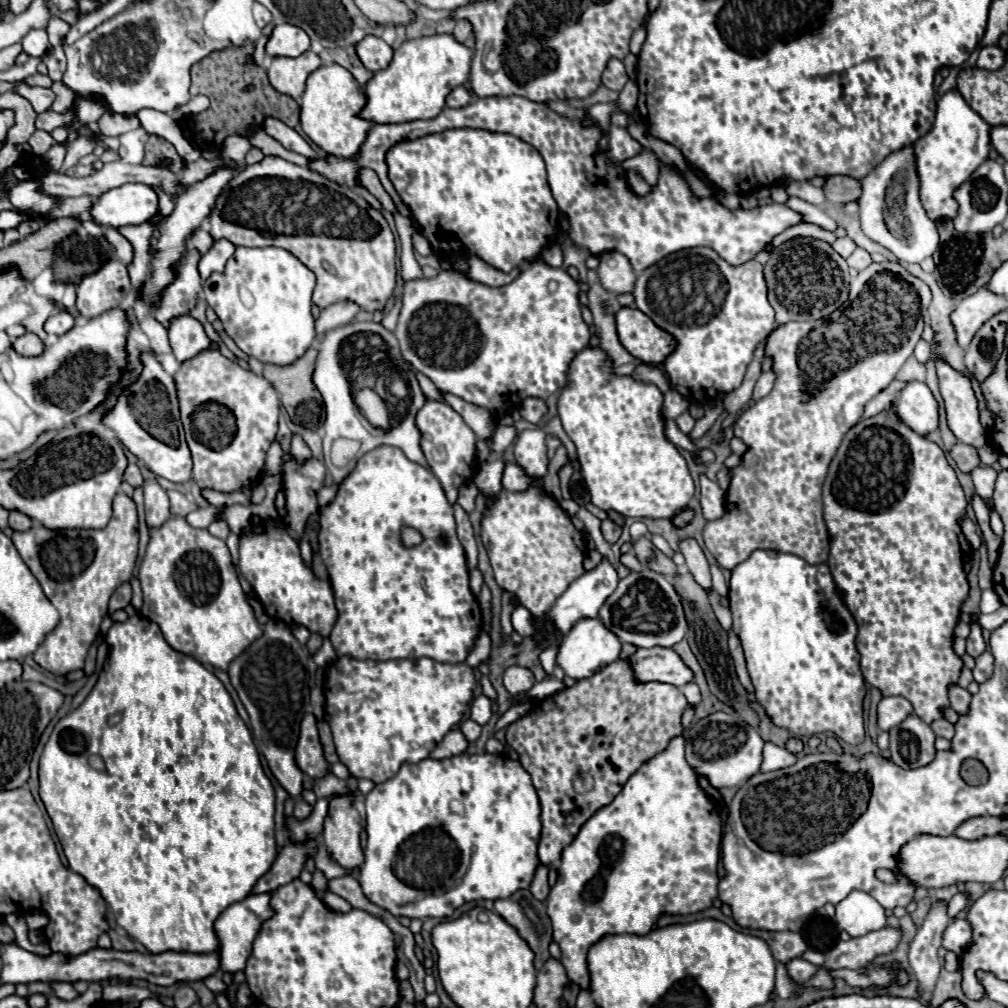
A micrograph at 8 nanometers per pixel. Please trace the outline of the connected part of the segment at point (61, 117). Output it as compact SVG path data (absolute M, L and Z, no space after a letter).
M72 108L65 114L58 114L51 109L38 115L36 119L36 127L48 133L51 133L57 127L65 127L69 129L74 119L74 111Z

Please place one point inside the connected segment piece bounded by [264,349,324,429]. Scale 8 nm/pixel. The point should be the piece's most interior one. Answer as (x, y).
(299, 397)

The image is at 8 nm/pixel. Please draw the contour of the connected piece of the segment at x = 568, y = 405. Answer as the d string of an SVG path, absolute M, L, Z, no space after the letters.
M586 345L570 361L568 381L558 397L558 415L564 431L578 449L580 473L596 507L604 511L612 509L632 519L668 519L692 499L694 481L686 459L668 437L660 437L664 435L662 391L652 383L634 379L632 375L616 375L612 359L600 345Z

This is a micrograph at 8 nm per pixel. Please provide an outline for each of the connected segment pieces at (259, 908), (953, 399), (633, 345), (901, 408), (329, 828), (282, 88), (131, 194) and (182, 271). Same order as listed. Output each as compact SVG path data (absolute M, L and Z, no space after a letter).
M272 893L248 895L246 899L232 903L232 907L222 911L222 915L216 919L214 927L216 927L216 935L220 939L220 969L222 971L236 973L246 967L246 961L252 953L252 943L254 943L262 923L274 915L274 911L270 907L270 899L272 899Z
M942 361L936 363L936 369L950 431L960 443L972 445L976 449L984 447L986 431L978 419L978 401L974 397L970 379Z
M622 307L616 313L618 339L628 353L652 365L662 365L666 355L674 349L674 339L652 323L642 311Z
M910 381L892 403L898 419L918 435L928 435L938 427L938 403L926 383Z
M336 797L330 801L322 839L330 859L334 859L340 867L352 871L364 863L360 845L360 815L352 807L350 797Z
M306 51L296 59L274 57L274 61L268 69L268 77L270 77L270 83L276 91L286 93L286 95L294 97L296 101L300 101L308 75L312 71L316 71L318 67L322 67L322 61L312 51Z
M126 183L94 201L92 215L100 227L124 227L150 221L158 213L158 195L144 183Z
M188 251L182 261L176 265L176 279L170 283L160 303L154 307L154 317L164 325L170 327L174 317L186 315L196 305L196 293L202 289L202 281L198 269L192 267L200 259L198 251Z

